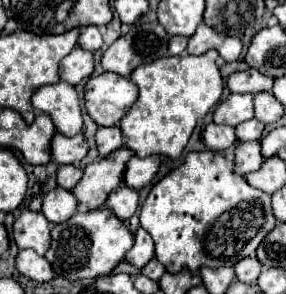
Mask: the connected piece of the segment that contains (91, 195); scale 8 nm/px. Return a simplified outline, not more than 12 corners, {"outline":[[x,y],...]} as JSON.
{"outline":[[129,148],[91,162],[71,190],[95,210],[123,182]]}

